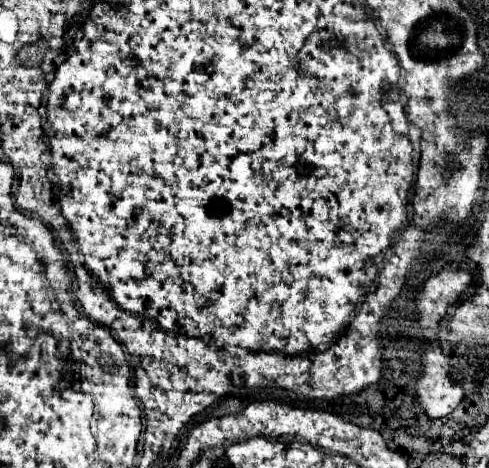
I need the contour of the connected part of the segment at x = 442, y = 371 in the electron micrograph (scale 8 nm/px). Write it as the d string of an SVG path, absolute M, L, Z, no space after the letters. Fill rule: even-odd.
M432 344L422 362L426 370L416 386L420 404L430 418L444 418L460 404L464 396L462 384L450 376L452 366L448 364L448 356L440 346Z

